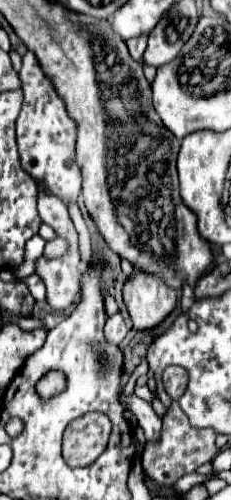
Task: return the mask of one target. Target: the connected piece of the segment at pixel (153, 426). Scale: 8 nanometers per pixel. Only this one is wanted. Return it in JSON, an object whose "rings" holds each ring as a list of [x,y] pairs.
{"rings":[[[122,396],[120,400],[138,418],[138,426],[146,434],[146,444],[154,444],[154,440],[158,440],[158,432],[162,432],[162,420],[154,414],[152,406],[148,406],[144,400],[136,396]]]}

